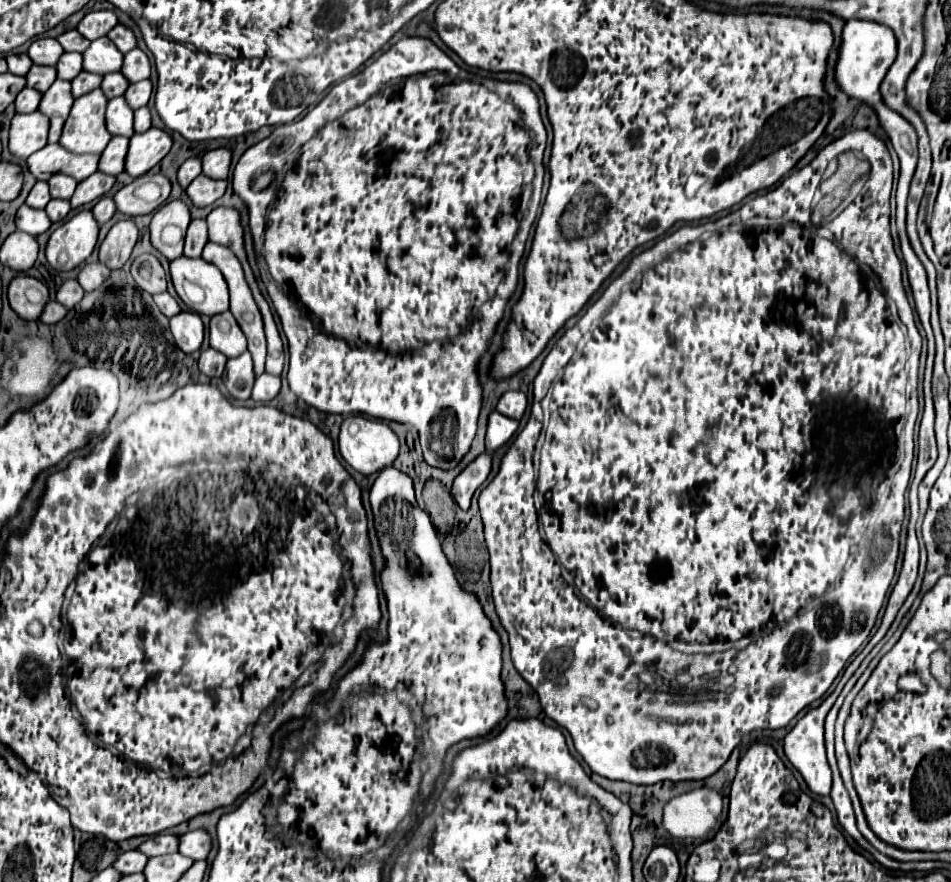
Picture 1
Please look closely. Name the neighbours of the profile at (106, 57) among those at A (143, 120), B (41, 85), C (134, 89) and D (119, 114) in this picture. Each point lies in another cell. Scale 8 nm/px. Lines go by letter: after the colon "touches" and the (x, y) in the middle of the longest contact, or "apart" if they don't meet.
A: apart
B: apart
C: apart
D: apart

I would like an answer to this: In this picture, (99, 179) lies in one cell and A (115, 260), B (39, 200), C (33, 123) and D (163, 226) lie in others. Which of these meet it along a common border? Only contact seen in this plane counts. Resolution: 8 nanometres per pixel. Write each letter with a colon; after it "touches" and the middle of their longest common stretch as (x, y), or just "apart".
A: apart
B: apart
C: apart
D: apart

